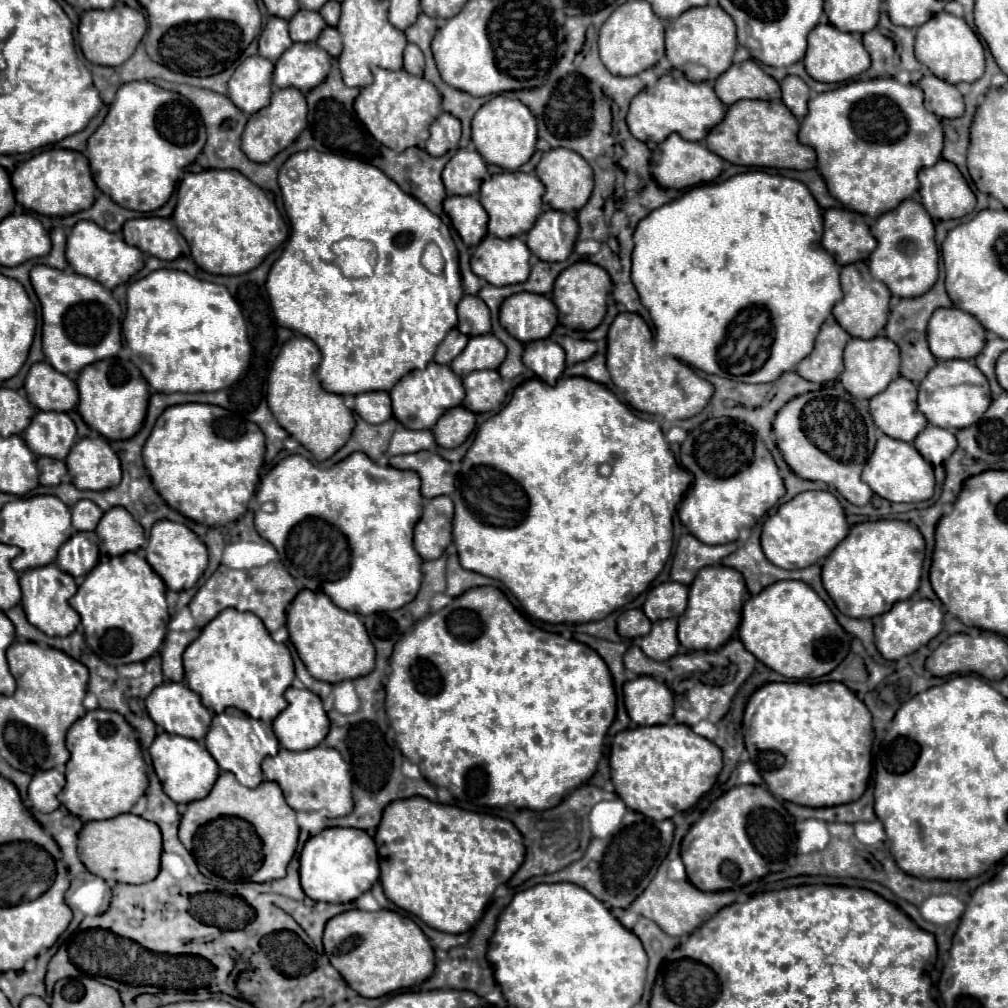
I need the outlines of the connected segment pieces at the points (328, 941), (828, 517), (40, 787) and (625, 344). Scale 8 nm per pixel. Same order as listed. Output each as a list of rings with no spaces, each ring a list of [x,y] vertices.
[[[392,910],[342,912],[328,920],[322,944],[330,964],[364,998],[380,998],[394,990],[410,988],[424,982],[434,970],[434,950],[424,932],[416,922]]]
[[[800,492],[784,502],[762,526],[762,550],[766,558],[778,568],[806,568],[824,560],[840,540],[848,534],[844,508],[830,492]]]
[[[58,770],[38,772],[30,786],[28,786],[28,798],[32,802],[32,808],[38,812],[54,812],[58,802],[58,792],[64,788],[64,774]]]
[[[618,314],[610,324],[606,340],[608,372],[624,402],[628,402],[634,410],[662,416],[666,420],[684,420],[702,412],[710,396],[714,394],[714,386],[704,378],[696,376],[686,364],[675,358],[664,362],[654,354],[652,332],[640,314]]]

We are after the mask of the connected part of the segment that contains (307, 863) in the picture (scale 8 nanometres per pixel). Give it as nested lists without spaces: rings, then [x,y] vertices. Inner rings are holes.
[[[326,828],[312,836],[300,854],[300,884],[306,896],[322,902],[352,902],[378,880],[378,852],[374,840],[358,828]]]

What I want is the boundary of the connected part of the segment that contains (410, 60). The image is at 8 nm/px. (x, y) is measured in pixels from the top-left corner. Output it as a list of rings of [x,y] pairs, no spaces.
[[[408,44],[404,50],[404,70],[416,76],[424,72],[424,56],[416,44]]]

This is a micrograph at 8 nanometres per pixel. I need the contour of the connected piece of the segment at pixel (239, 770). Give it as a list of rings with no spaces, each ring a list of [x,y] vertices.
[[[226,708],[220,714],[214,714],[210,728],[206,734],[206,750],[218,762],[220,770],[232,772],[236,780],[246,788],[256,788],[262,780],[262,760],[267,756],[275,756],[279,751],[279,742],[274,735],[272,722],[262,722],[250,718],[246,712],[238,708]]]

